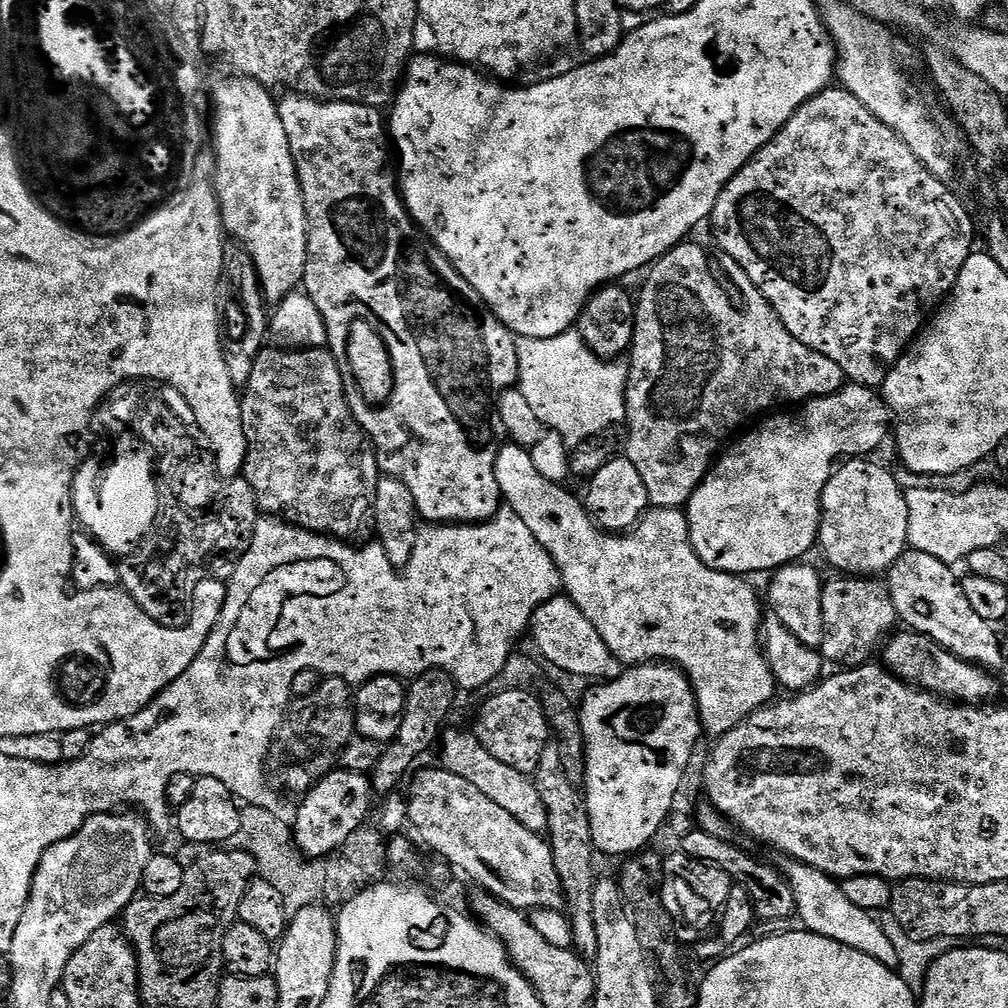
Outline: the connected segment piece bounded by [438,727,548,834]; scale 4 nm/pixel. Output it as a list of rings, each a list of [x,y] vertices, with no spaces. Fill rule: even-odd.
[[[449,727],[438,741],[439,763],[442,767],[450,774],[458,774],[458,778],[466,778],[466,782],[474,782],[476,789],[482,790],[482,794],[486,794],[486,798],[491,798],[497,806],[502,806],[502,810],[514,814],[514,818],[518,818],[518,822],[522,822],[526,830],[547,833],[546,805],[538,795],[535,779],[529,773],[514,770],[514,766],[506,766],[506,762],[498,762],[498,758],[494,758],[494,754],[490,754],[490,750],[482,746],[475,731],[463,732],[460,728],[451,728]]]

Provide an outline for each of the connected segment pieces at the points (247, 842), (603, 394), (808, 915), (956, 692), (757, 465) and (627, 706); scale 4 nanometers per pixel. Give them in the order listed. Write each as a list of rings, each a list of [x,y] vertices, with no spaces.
[[[245,805],[240,812],[238,833],[228,838],[223,845],[225,851],[242,851],[251,854],[257,865],[262,867],[263,879],[273,883],[281,894],[288,916],[296,916],[299,910],[315,907],[325,895],[320,884],[319,861],[303,858],[295,849],[295,837],[291,825],[283,822],[276,814],[264,807]]]
[[[569,330],[554,338],[523,338],[516,345],[520,378],[518,387],[544,423],[545,429],[560,433],[569,446],[582,444],[586,440],[623,425],[628,418],[626,396],[628,394],[628,364],[598,358],[586,346],[579,331]]]
[[[784,858],[781,861],[778,867],[794,890],[796,916],[804,923],[801,925],[807,931],[813,932],[815,936],[830,938],[850,950],[858,950],[883,964],[893,963],[890,938],[886,938],[886,930],[882,930],[879,919],[873,913],[862,910],[862,906],[854,906],[854,902],[846,898],[843,887],[822,870],[791,858]]]
[[[911,630],[897,631],[883,645],[883,667],[887,668],[893,676],[905,684],[915,684],[927,692],[935,692],[945,700],[962,704],[987,705],[1000,692],[1000,684],[995,680],[989,669],[979,664],[958,658],[954,653],[946,651],[940,644],[936,644],[929,636],[922,636],[919,632]]]
[[[849,383],[834,394],[819,396],[795,410],[780,410],[764,419],[753,432],[745,431],[731,445],[733,448],[729,447],[713,463],[708,477],[694,490],[686,505],[692,549],[710,570],[728,572],[731,576],[747,577],[748,572],[768,574],[807,557],[804,555],[812,544],[814,548],[820,535],[820,499],[834,469],[845,458],[867,457],[872,454],[868,452],[890,436],[888,405],[879,391],[862,384]]]
[[[653,662],[651,664],[638,664],[624,670],[620,676],[607,682],[597,683],[596,688],[592,688],[584,696],[584,701],[579,701],[580,721],[582,722],[582,734],[584,735],[584,753],[586,754],[586,774],[582,781],[582,791],[584,801],[590,814],[590,830],[594,838],[594,846],[597,853],[608,856],[620,856],[627,858],[641,850],[647,849],[648,844],[660,832],[660,827],[664,824],[664,819],[672,812],[672,803],[676,800],[676,791],[680,788],[680,783],[684,780],[684,775],[688,772],[688,763],[692,760],[692,755],[696,752],[696,743],[702,737],[702,725],[700,722],[700,711],[696,705],[696,695],[692,689],[688,677],[676,667],[675,664],[667,662]]]

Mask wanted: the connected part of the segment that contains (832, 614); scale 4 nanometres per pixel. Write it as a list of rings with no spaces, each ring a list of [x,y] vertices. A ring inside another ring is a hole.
[[[840,574],[835,577],[837,580],[823,581],[822,590],[822,622],[824,623],[824,633],[819,649],[821,656],[829,665],[840,664],[841,669],[858,668],[861,664],[869,663],[872,656],[877,655],[878,649],[893,635],[898,624],[898,617],[894,608],[894,598],[890,596],[887,583],[876,578],[861,578],[859,576],[849,576]]]

